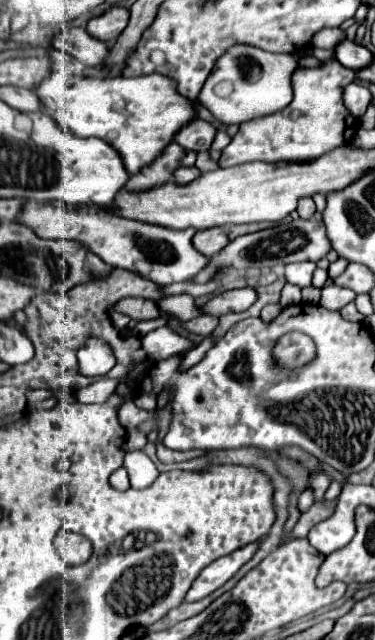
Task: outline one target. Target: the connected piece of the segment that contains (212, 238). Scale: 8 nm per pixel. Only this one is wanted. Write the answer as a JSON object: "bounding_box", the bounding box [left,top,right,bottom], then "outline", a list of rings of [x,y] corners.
{"bounding_box":[192,227,230,257],"outline":[[[212,227],[212,229],[204,229],[204,231],[196,231],[192,243],[200,253],[204,253],[206,257],[212,257],[212,255],[220,253],[230,243],[226,233],[228,231],[224,227]]]}

